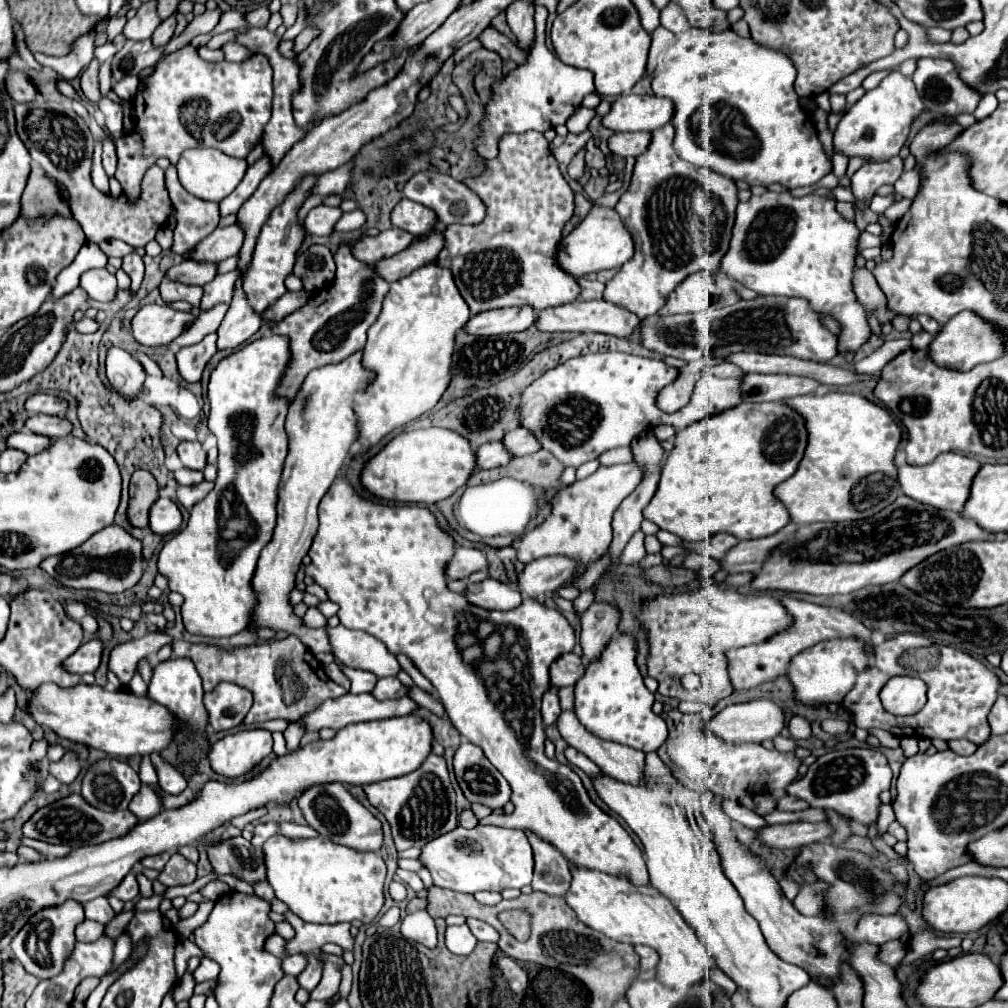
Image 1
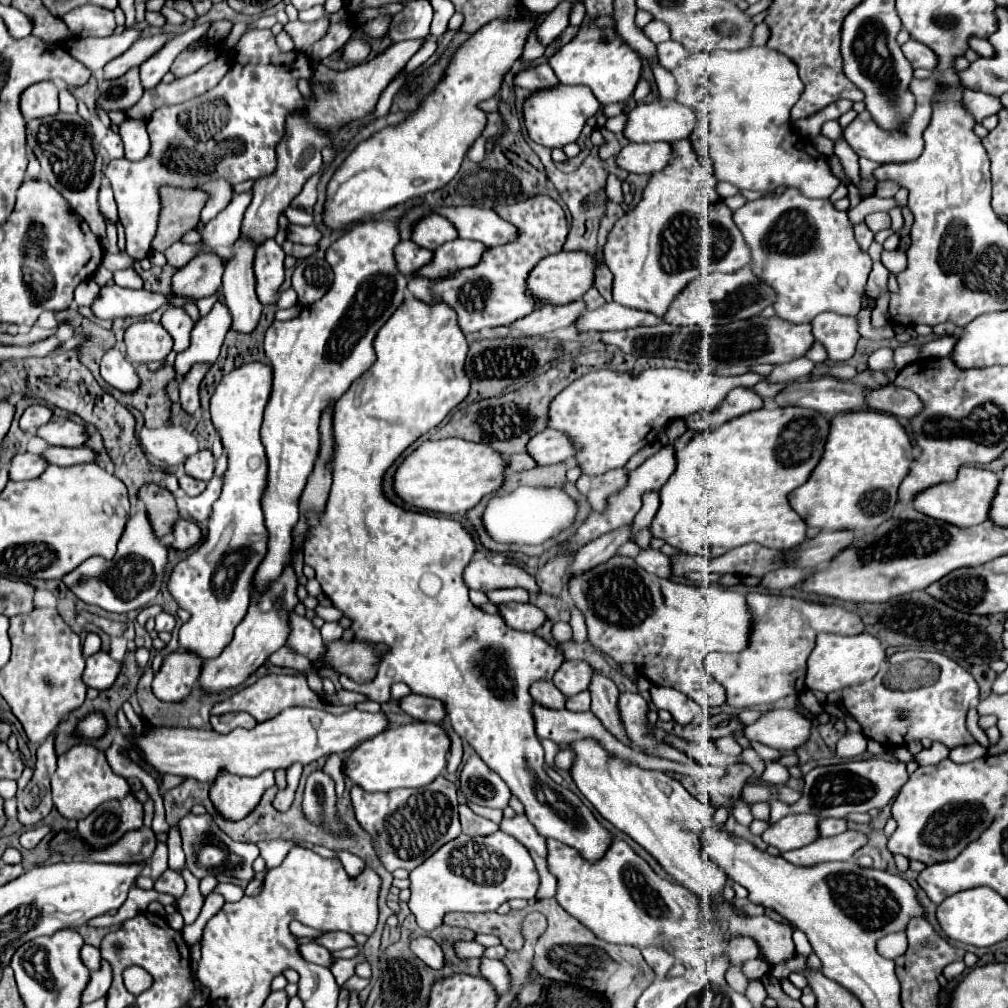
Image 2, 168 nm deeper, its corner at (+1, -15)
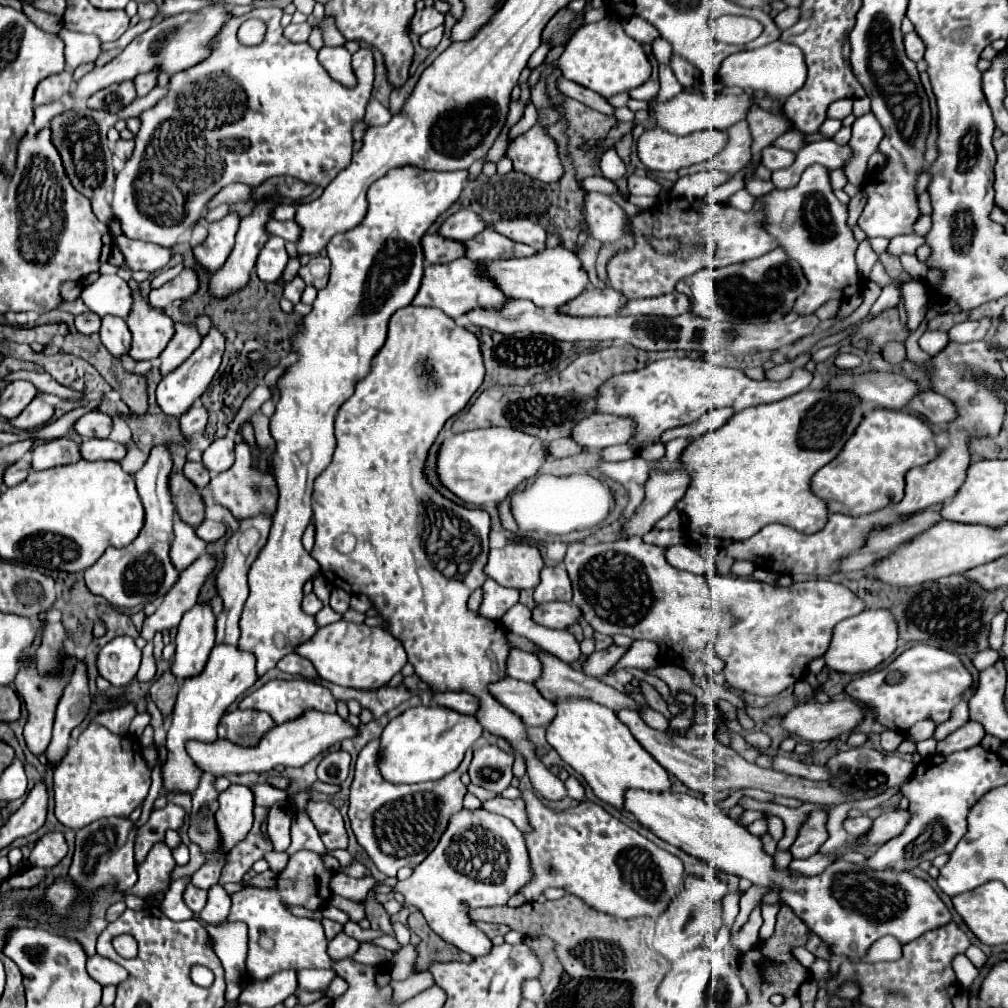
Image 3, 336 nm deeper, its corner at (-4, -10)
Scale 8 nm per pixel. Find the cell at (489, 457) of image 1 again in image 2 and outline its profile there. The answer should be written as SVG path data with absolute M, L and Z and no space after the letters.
M519 453L509 457L509 471L523 471L523 469L533 469L537 467L537 461L529 453Z

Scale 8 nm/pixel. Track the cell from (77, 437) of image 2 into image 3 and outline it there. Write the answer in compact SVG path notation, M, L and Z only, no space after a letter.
M92 410L86 412L82 418L78 418L72 430L78 432L82 438L108 438L112 430L112 418L98 410Z

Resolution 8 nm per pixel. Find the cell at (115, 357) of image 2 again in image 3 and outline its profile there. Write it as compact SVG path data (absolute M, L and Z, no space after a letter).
M106 316L102 318L100 340L112 356L124 356L128 354L128 346L130 346L130 330L122 318Z

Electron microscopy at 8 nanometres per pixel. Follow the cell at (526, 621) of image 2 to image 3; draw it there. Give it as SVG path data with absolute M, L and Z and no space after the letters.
M548 602L532 610L534 622L546 628L568 628L570 624L578 622L578 616L580 610L568 602Z

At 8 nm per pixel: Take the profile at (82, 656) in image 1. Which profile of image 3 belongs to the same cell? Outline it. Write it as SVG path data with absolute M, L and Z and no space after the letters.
M118 636L108 642L96 660L98 672L112 686L122 688L132 682L140 666L140 648L130 636Z

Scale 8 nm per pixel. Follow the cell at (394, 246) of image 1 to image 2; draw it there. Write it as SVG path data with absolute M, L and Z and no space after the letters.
M401 241L401 243L395 247L395 259L397 259L397 263L399 263L399 269L401 269L405 275L413 275L413 273L417 273L421 267L425 267L427 263L431 263L433 251L423 249L423 247L419 247L417 243L413 243L413 241Z

